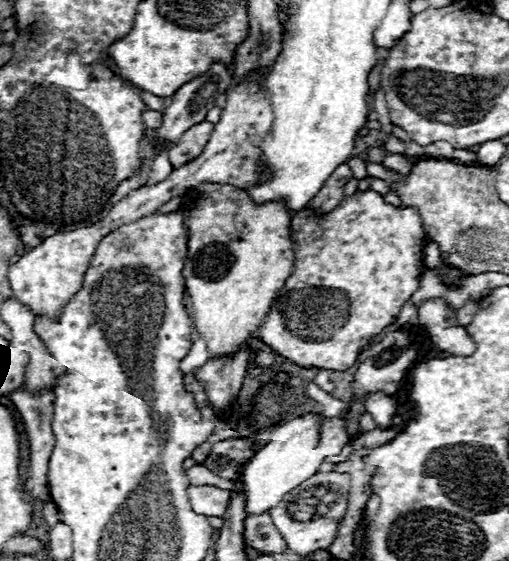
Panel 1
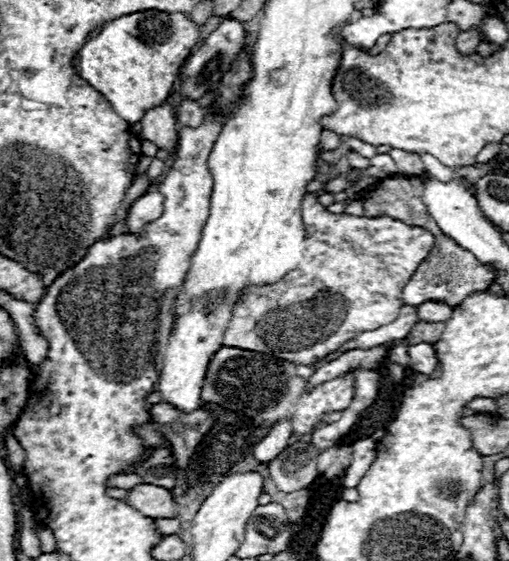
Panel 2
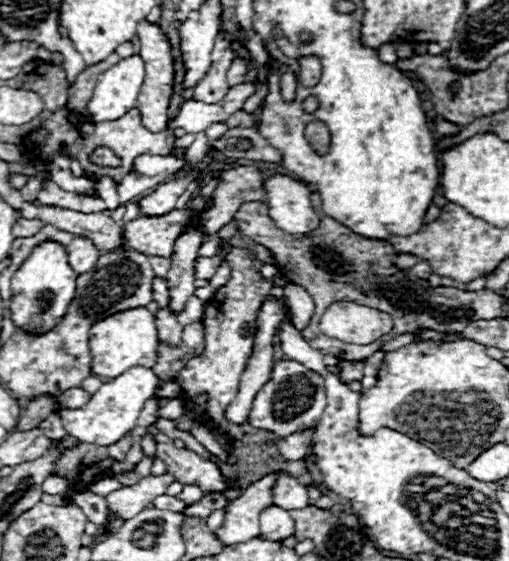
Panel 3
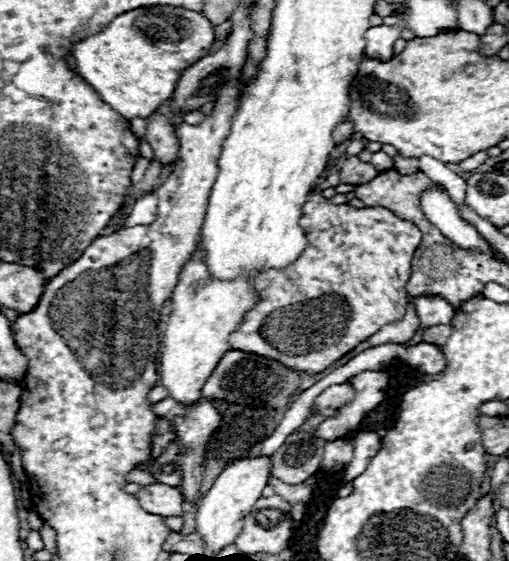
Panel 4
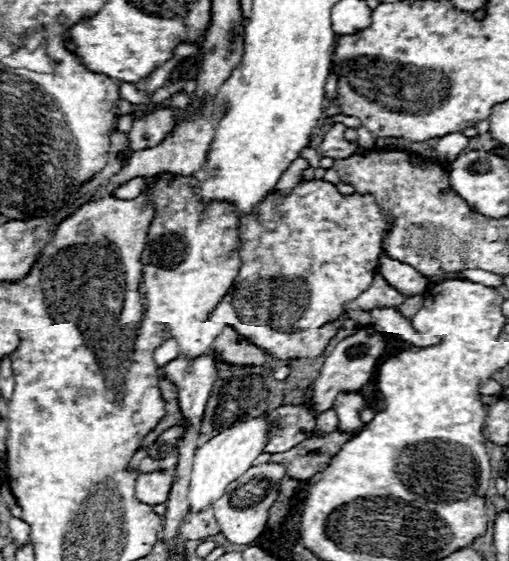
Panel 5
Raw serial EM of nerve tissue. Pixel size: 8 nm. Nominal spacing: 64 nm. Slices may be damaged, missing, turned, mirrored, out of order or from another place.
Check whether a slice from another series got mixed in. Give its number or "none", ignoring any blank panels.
3

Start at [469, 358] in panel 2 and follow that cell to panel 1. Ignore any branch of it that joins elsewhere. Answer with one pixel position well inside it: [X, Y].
[454, 501]

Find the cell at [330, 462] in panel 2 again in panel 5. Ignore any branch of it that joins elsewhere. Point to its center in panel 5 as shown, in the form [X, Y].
[325, 423]

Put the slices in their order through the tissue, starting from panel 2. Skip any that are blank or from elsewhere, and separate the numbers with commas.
2, 4, 5, 1

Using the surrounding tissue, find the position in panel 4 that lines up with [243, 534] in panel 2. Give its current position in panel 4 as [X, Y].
[241, 530]

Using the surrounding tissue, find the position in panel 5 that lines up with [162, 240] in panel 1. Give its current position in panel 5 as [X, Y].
[120, 228]

